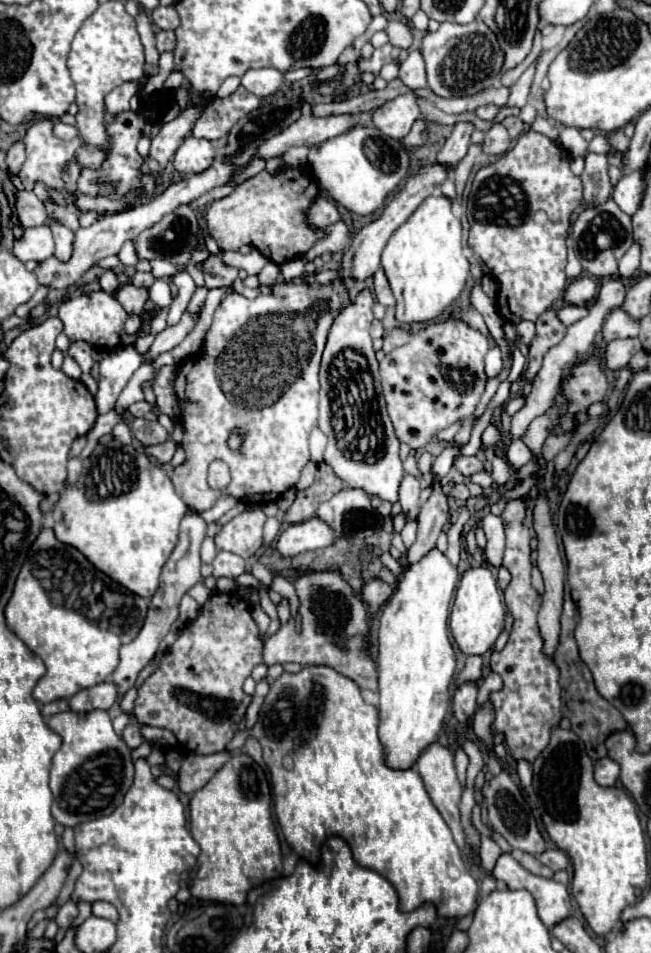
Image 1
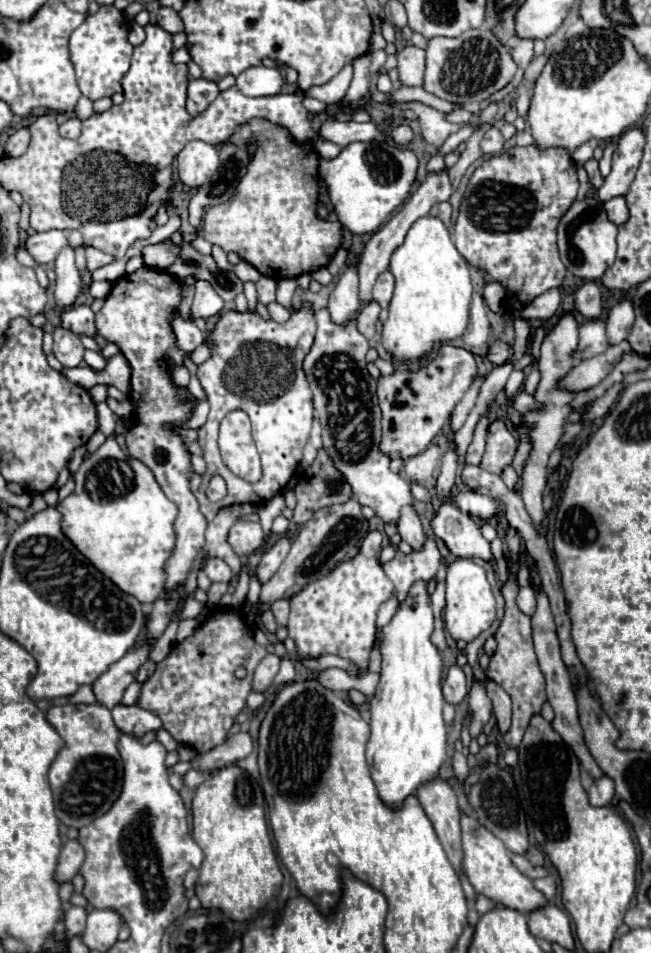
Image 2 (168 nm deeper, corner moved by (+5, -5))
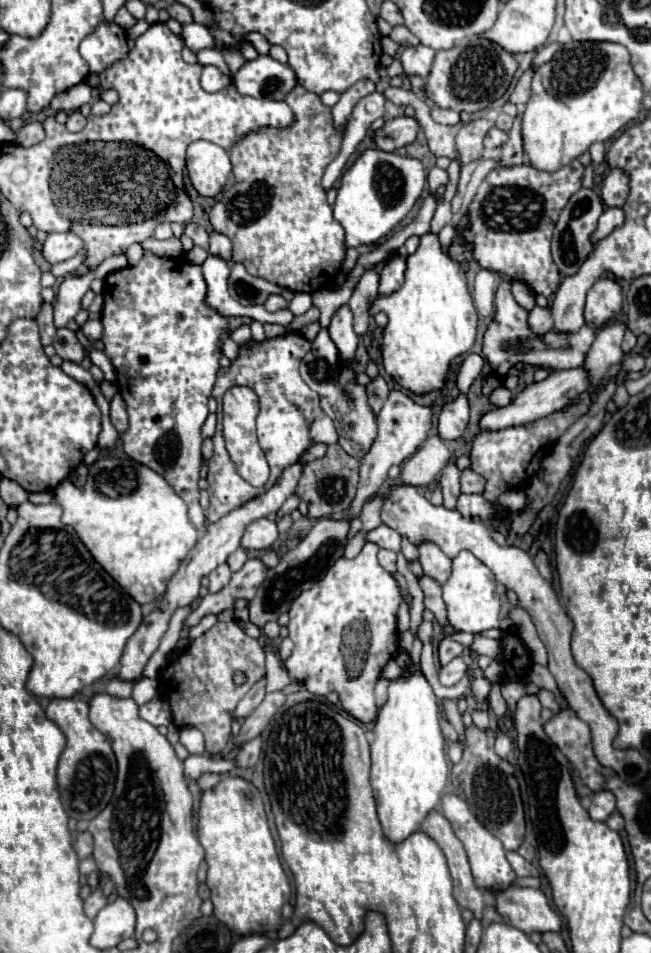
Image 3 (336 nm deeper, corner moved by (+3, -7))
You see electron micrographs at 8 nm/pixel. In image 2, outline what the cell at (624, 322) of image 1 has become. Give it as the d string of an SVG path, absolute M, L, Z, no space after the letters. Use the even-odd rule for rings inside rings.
M590 320L580 326L578 348L574 350L574 360L586 360L596 354L602 354L608 348L606 324L602 320Z

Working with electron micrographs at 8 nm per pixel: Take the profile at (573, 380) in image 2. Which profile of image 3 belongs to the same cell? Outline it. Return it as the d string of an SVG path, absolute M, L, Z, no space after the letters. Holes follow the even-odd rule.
M572 368L572 370L552 370L550 376L542 382L534 382L532 386L528 386L524 392L520 392L514 402L510 402L506 408L496 408L488 414L482 416L480 420L480 428L482 430L502 430L508 426L518 426L518 424L528 424L534 422L538 418L546 418L552 412L564 408L566 402L570 402L572 398L578 398L580 392L586 392L590 388L590 382L584 382L584 376L580 376L580 368Z

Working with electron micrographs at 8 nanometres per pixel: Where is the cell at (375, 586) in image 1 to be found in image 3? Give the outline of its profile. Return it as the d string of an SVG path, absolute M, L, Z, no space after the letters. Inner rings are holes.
M366 542L362 552L348 560L340 558L336 564L326 572L322 580L318 580L310 590L302 592L290 606L290 638L294 642L294 650L290 658L286 658L284 666L288 674L304 684L312 694L326 696L330 692L340 694L342 708L350 712L360 722L368 724L376 718L376 704L374 704L374 684L380 676L382 666L396 654L398 650L398 636L396 636L396 610L402 602L398 584L390 572L386 572L378 564L378 546Z

